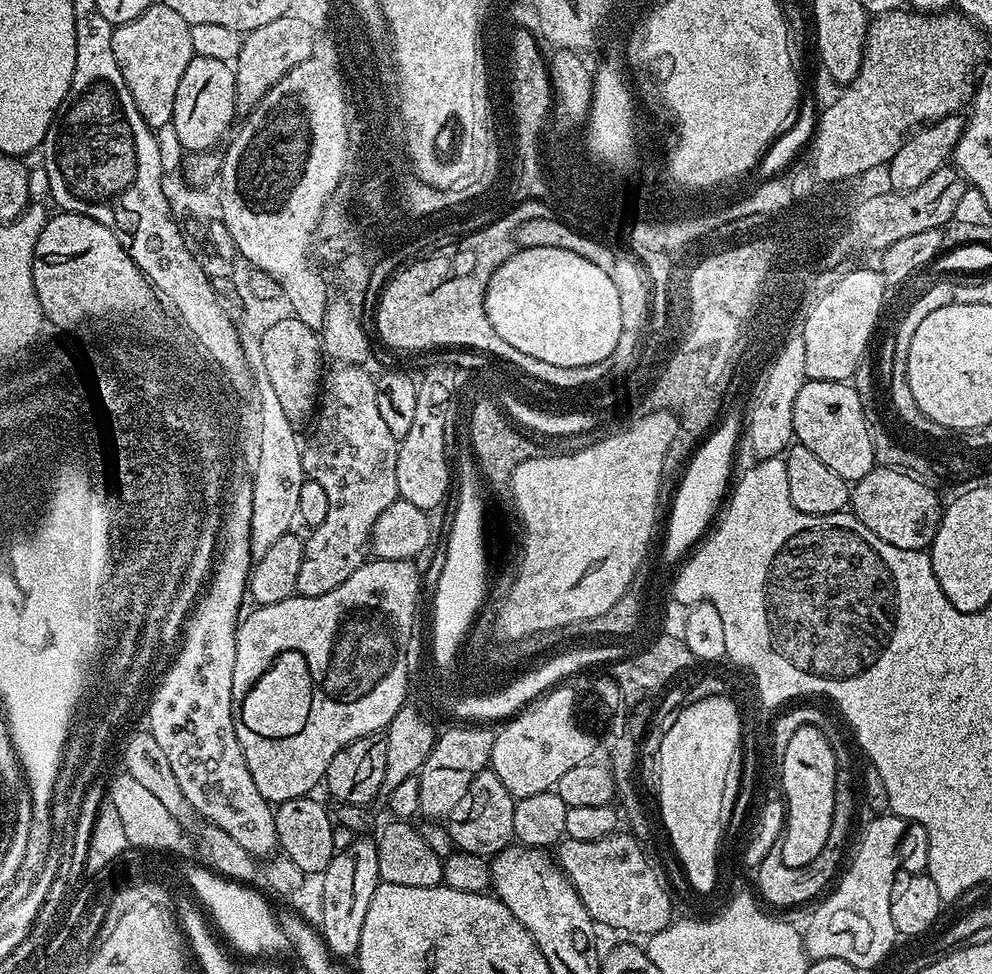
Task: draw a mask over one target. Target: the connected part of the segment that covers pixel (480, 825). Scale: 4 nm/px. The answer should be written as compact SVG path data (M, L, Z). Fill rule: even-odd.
M491 770L480 772L470 782L462 802L454 806L451 816L447 817L446 827L455 847L462 852L478 854L485 858L491 858L502 849L513 843L514 837L514 806L517 797L502 786L502 778Z

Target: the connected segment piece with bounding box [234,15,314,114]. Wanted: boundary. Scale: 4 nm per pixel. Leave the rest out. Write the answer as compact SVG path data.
M283 16L267 26L258 26L258 30L247 33L241 39L240 52L234 61L236 81L234 94L236 95L236 111L240 114L251 112L254 106L287 72L298 66L314 54L310 25L304 18L298 16Z

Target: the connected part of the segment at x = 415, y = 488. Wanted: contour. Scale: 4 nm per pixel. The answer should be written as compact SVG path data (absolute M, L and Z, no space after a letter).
M420 406L414 415L410 432L398 444L398 490L399 499L414 502L414 506L433 510L444 500L448 492L448 458L444 455L442 422L434 418L434 412L426 406Z

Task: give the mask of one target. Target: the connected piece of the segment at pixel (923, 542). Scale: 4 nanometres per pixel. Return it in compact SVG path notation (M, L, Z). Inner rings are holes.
M874 467L870 474L866 474L861 480L855 481L850 488L850 511L859 518L866 530L874 530L882 542L890 542L890 546L898 546L902 550L924 550L929 547L934 534L940 525L942 500L936 497L937 489L931 484L923 484L915 481L906 472L898 468Z

